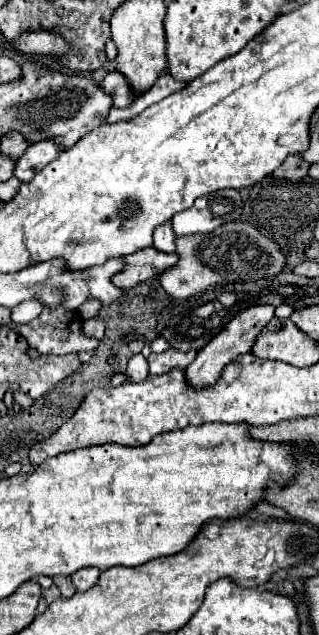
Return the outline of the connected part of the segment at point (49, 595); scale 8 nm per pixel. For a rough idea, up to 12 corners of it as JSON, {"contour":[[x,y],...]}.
{"contour":[[52,584],[42,590],[38,614],[44,614],[48,604],[60,598],[60,590]]}

